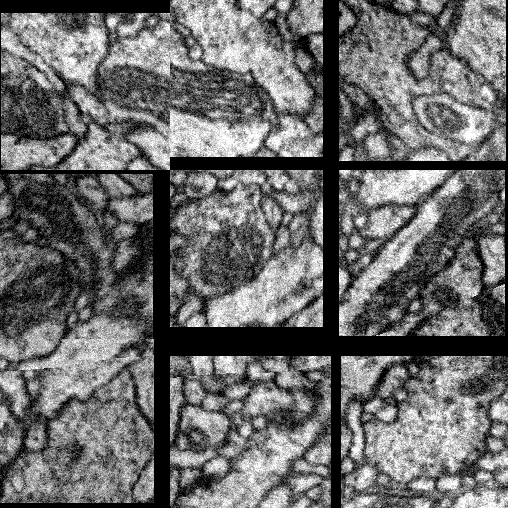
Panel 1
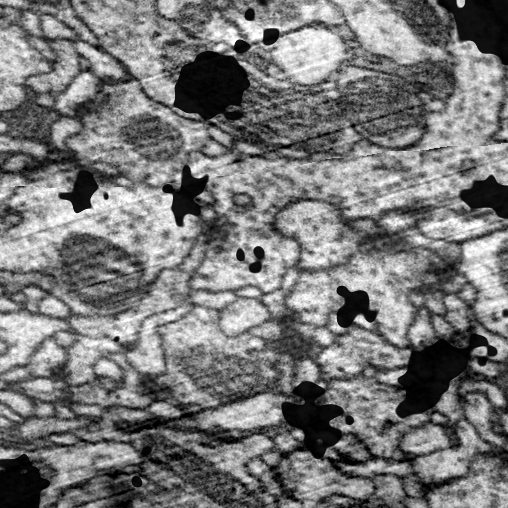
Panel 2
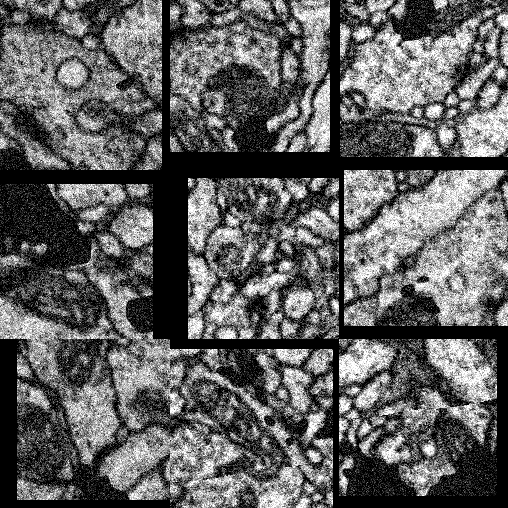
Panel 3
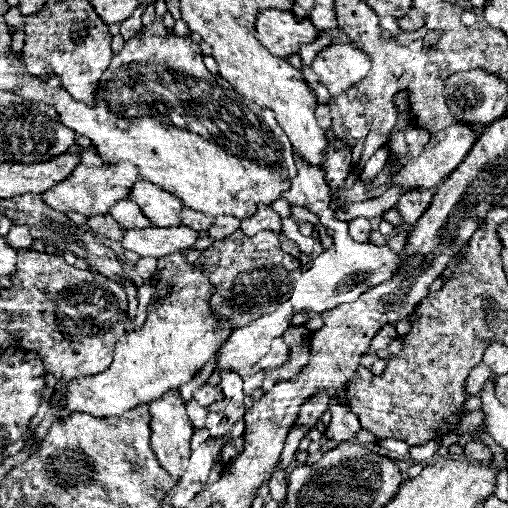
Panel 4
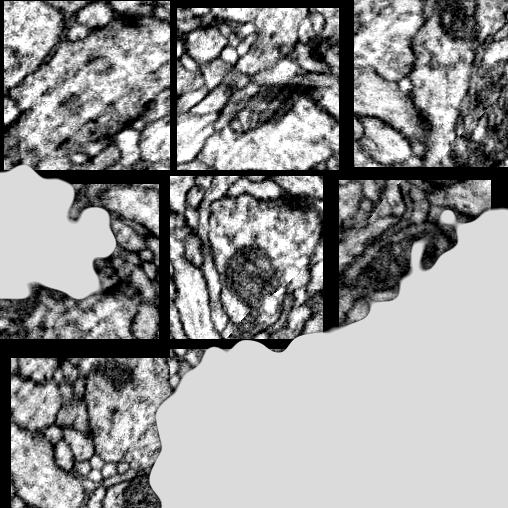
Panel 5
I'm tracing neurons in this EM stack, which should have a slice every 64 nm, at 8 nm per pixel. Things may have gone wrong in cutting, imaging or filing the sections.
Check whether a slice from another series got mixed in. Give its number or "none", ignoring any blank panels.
2

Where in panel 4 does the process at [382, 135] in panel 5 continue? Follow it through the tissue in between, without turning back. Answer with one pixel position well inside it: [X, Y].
[158, 206]

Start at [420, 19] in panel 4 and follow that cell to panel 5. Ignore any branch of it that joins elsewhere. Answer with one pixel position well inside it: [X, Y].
[98, 15]

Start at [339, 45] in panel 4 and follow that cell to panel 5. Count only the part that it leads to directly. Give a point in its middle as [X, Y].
[204, 44]

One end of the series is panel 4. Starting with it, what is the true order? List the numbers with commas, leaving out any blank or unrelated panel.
4, 1, 3, 5

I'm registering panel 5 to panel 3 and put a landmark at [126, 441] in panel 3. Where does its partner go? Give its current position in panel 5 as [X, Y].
[404, 94]

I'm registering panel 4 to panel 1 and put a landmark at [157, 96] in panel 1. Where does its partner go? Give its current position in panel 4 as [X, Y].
[155, 93]

